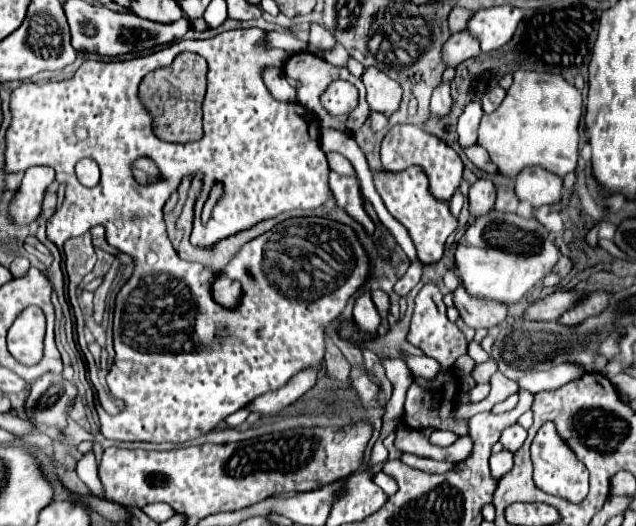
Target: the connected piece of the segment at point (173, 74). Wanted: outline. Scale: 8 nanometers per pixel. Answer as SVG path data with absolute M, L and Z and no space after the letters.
M179 53L169 67L149 73L139 85L139 99L153 117L153 131L159 139L171 143L195 141L203 135L201 103L207 87L207 61L195 53Z

